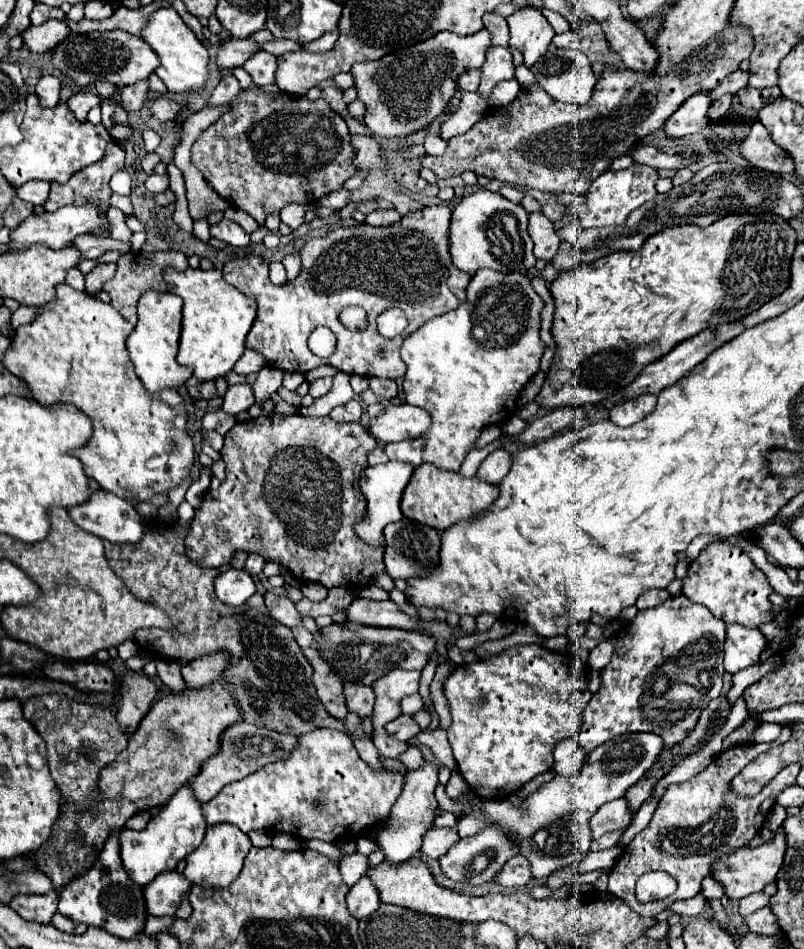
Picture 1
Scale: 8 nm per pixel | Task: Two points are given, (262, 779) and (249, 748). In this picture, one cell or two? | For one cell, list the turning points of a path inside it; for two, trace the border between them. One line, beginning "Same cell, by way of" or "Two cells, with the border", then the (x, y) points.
Two cells, with the border (202, 803), (209, 802), (225, 786), (249, 777), (257, 772), (257, 770), (263, 768), (263, 766), (287, 759), (298, 746), (299, 737)

